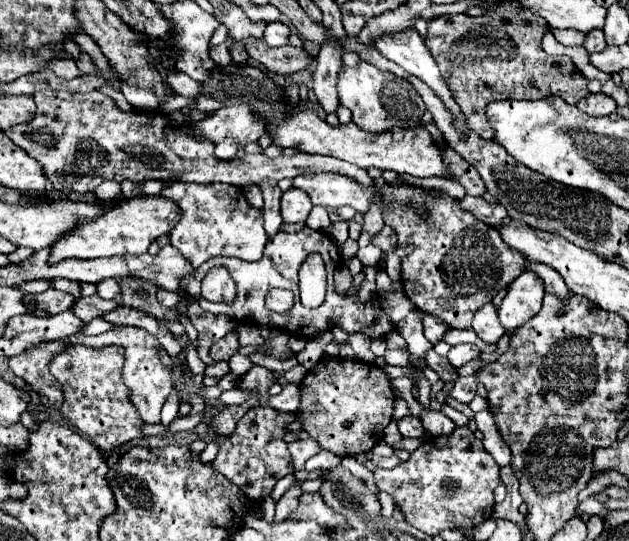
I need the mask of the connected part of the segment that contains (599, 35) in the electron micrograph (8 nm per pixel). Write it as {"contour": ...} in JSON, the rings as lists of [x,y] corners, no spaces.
{"contour":[[[590,30],[586,34],[586,42],[584,42],[584,48],[588,52],[600,52],[606,48],[606,42],[604,42],[604,32],[602,30]]]}

